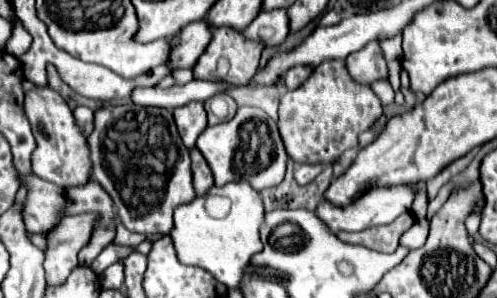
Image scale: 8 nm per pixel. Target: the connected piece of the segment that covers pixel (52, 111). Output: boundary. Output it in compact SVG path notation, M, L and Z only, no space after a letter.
M36 87L34 91L26 93L24 109L36 137L36 151L32 153L32 173L58 187L84 185L88 181L88 175L90 175L88 171L92 167L88 157L90 151L86 145L86 139L76 127L74 115L70 107L66 105L66 101L48 87Z

